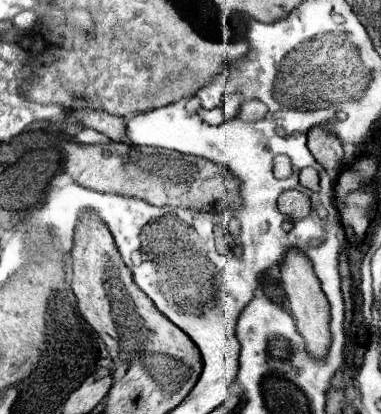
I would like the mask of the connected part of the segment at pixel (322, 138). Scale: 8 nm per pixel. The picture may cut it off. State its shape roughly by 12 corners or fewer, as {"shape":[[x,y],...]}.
{"shape":[[324,129],[308,133],[308,149],[332,177],[344,147]]}

